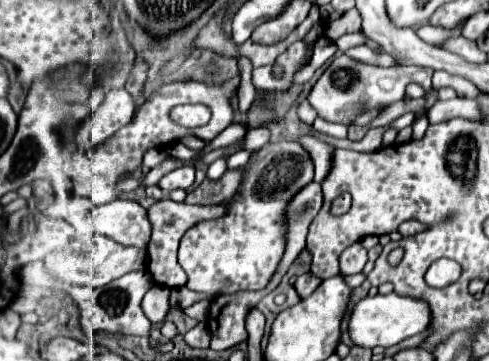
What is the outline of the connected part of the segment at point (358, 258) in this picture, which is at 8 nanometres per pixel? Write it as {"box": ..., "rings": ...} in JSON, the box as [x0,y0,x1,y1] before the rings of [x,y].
{"box":[340,242,368,276],"rings":[[[356,242],[352,246],[348,246],[342,254],[340,254],[340,274],[342,276],[352,276],[352,274],[360,274],[362,268],[366,266],[368,256],[366,256],[366,248]]]}

